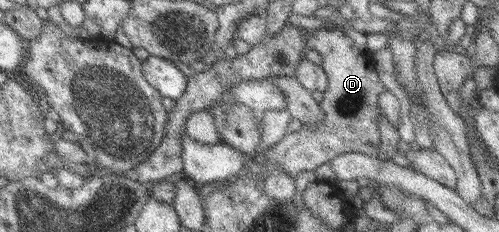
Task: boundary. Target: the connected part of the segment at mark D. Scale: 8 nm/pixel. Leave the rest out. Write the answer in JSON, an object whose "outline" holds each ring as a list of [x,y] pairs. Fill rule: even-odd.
{"outline":[[[321,27],[313,30],[304,30],[305,50],[315,50],[322,56],[321,68],[326,72],[329,78],[329,86],[323,93],[323,101],[319,102],[323,109],[325,118],[314,124],[303,124],[299,131],[289,132],[283,135],[280,142],[276,142],[272,147],[266,150],[264,162],[268,168],[278,168],[287,176],[295,179],[299,172],[311,172],[319,168],[321,164],[325,164],[333,160],[340,154],[348,152],[358,152],[359,148],[369,148],[369,146],[377,146],[381,141],[381,112],[378,110],[378,94],[387,90],[379,80],[377,71],[369,68],[369,60],[364,54],[359,53],[353,41],[345,35],[339,28]]]}

